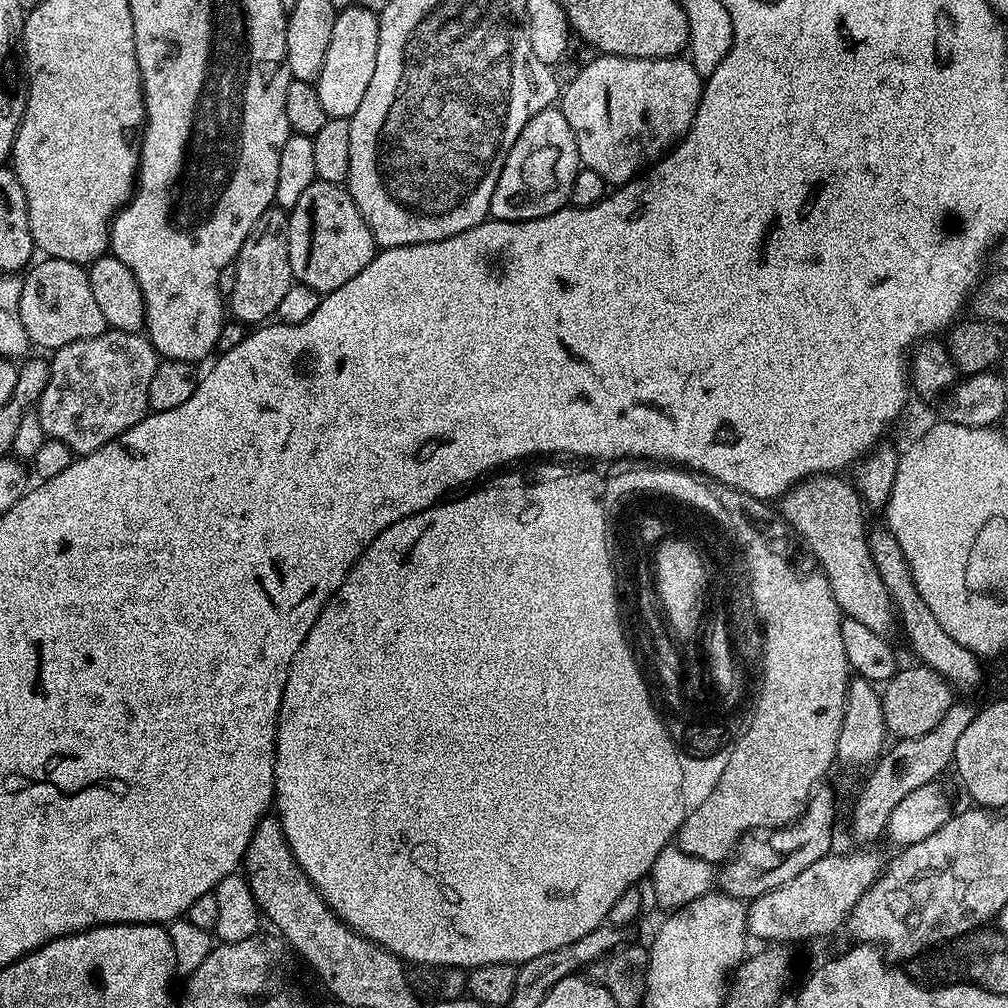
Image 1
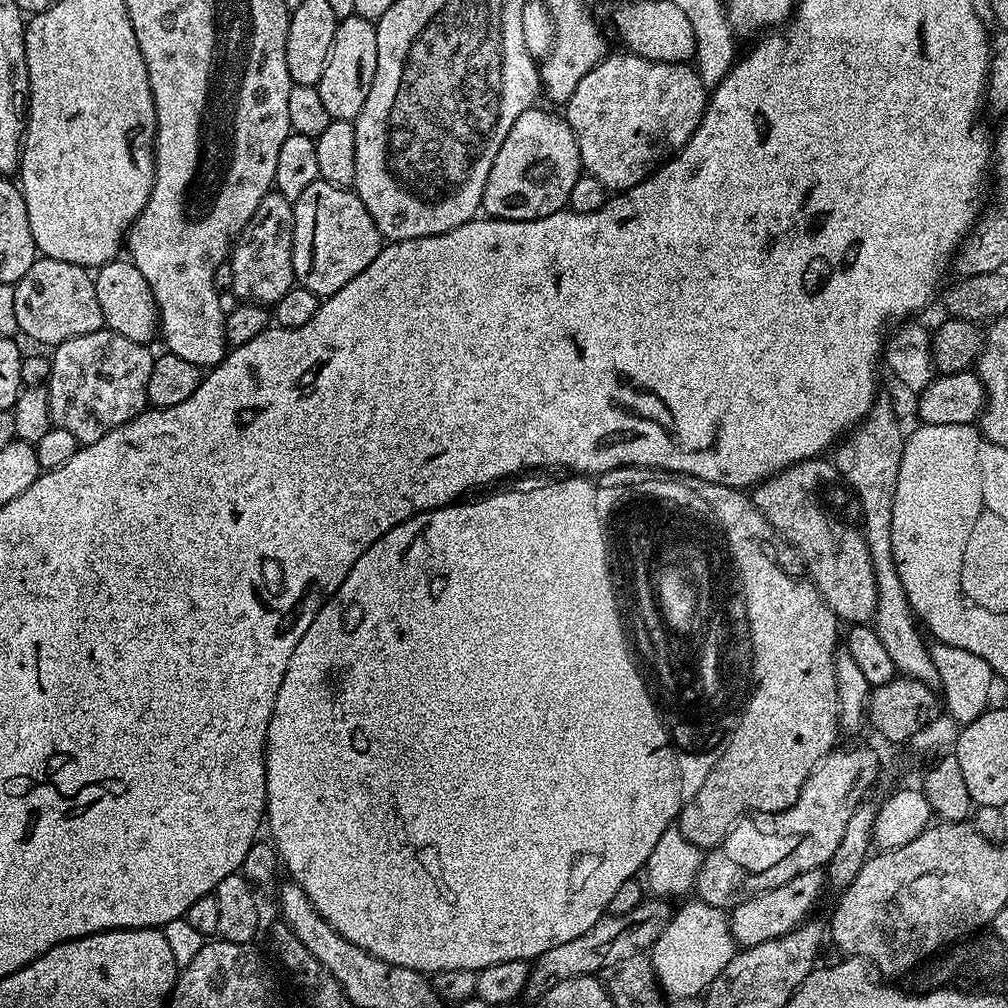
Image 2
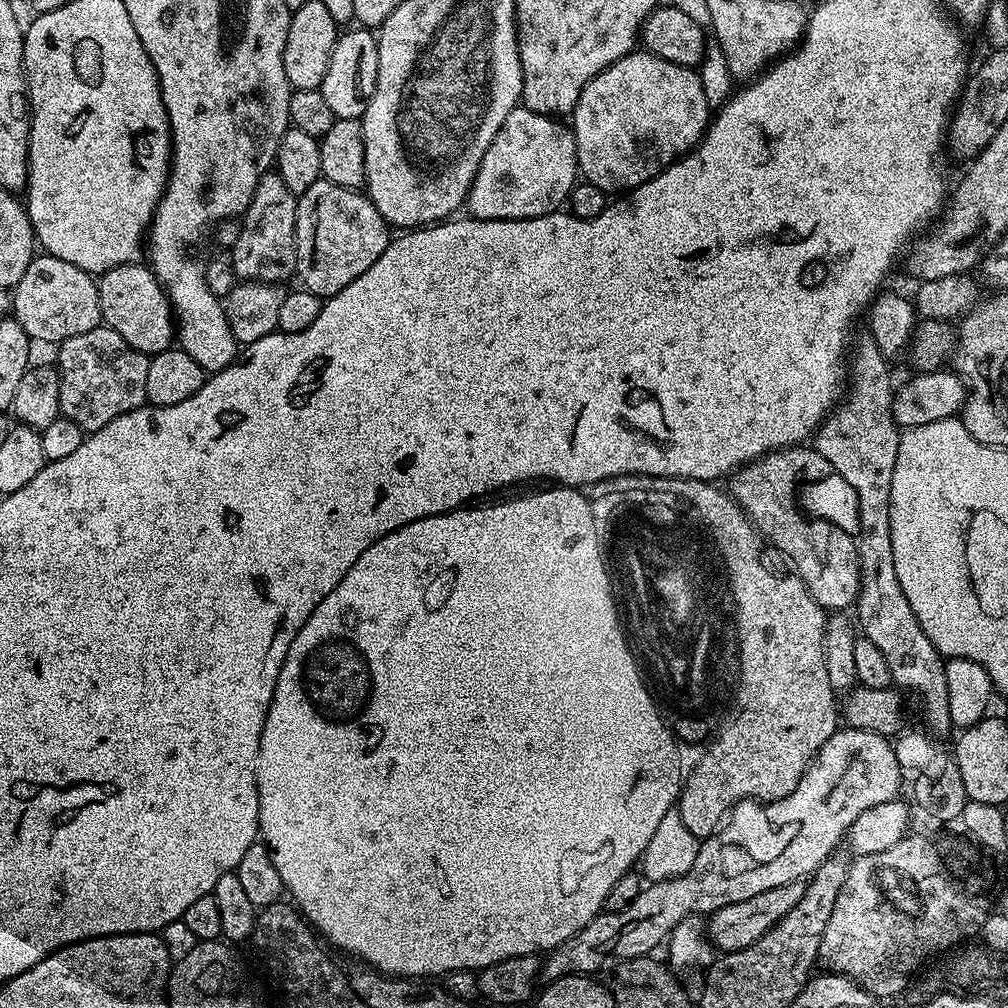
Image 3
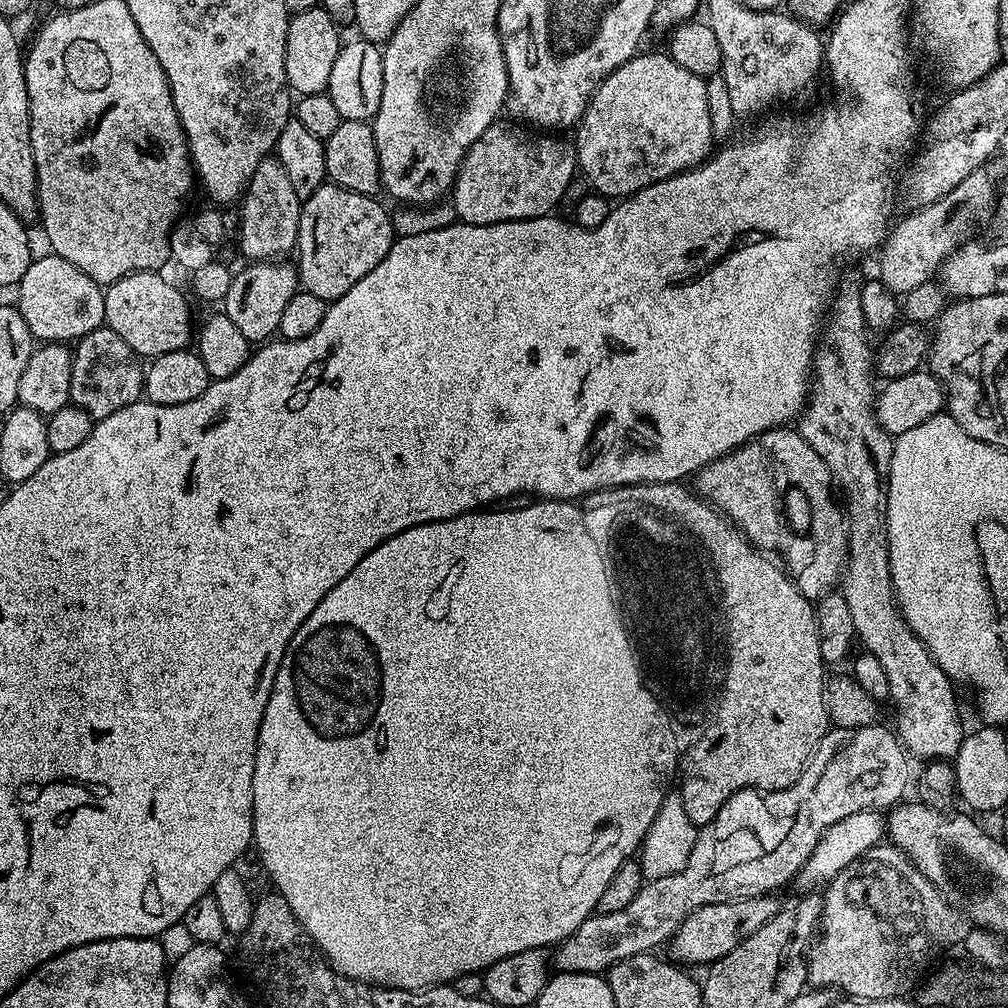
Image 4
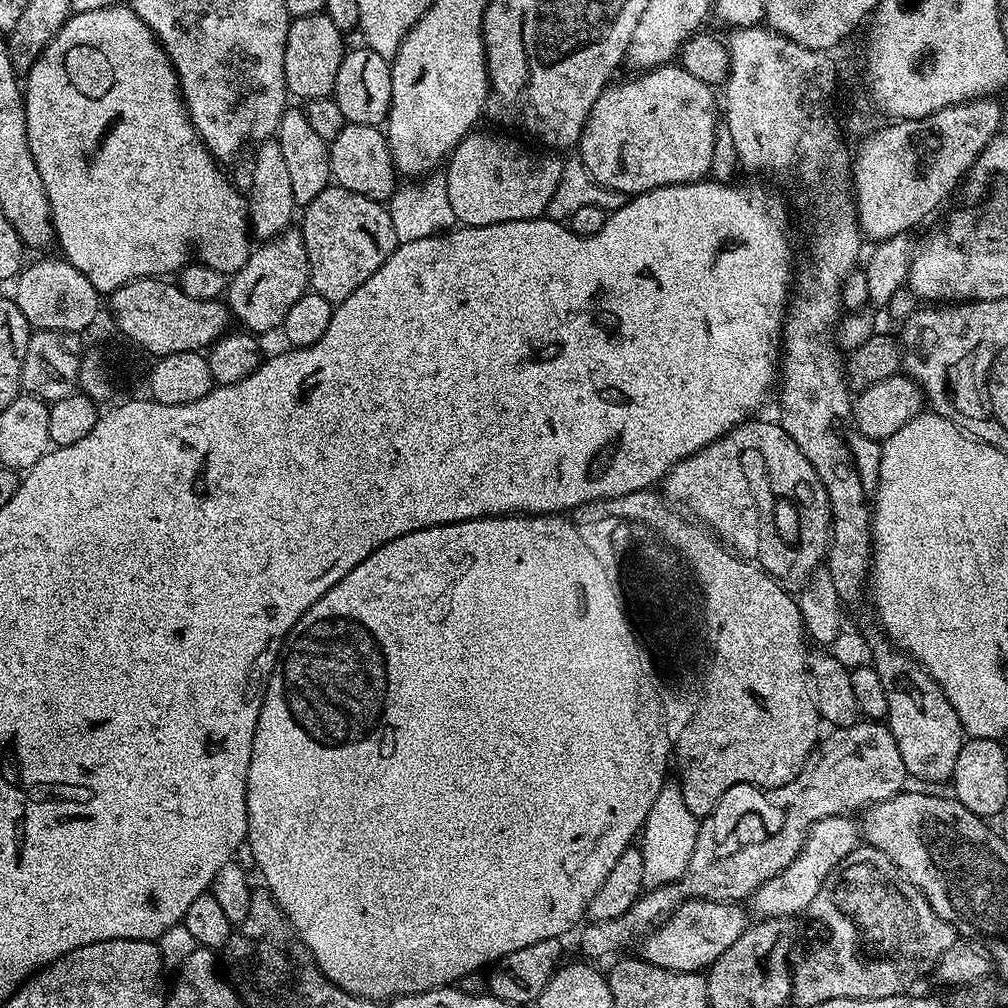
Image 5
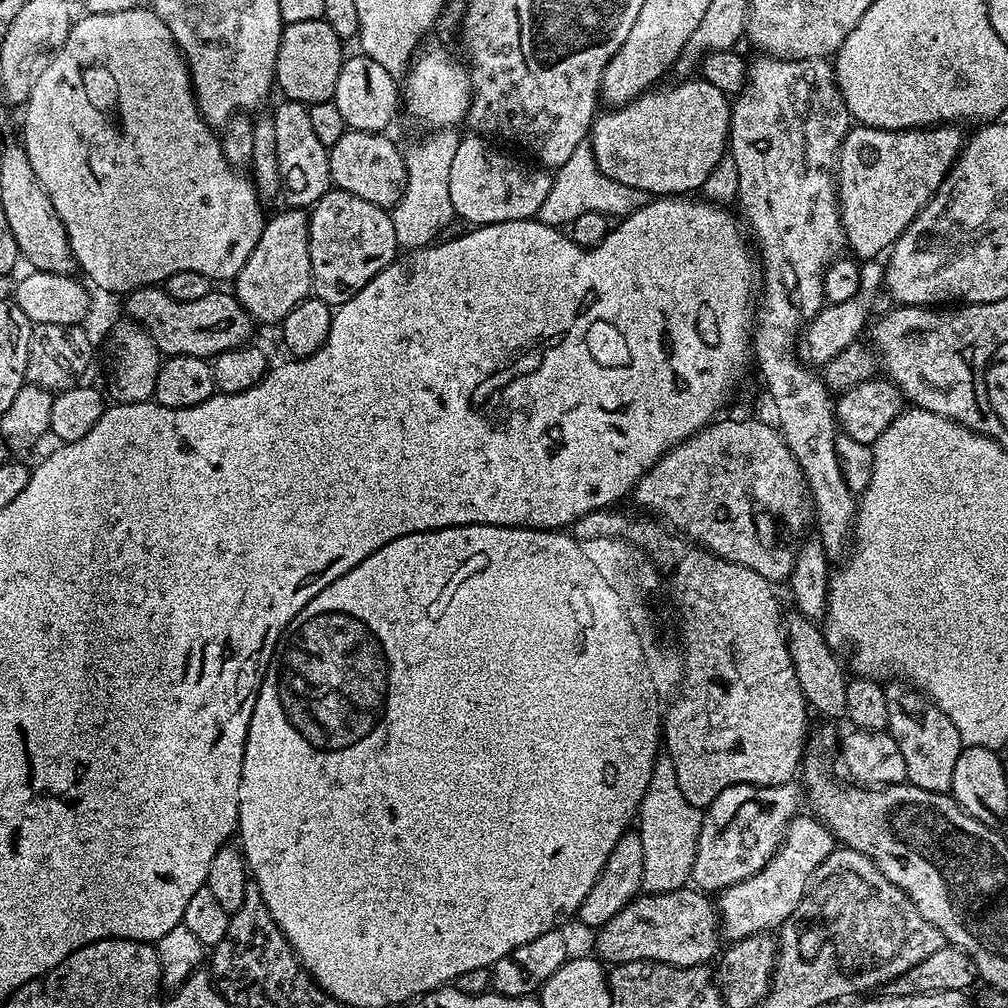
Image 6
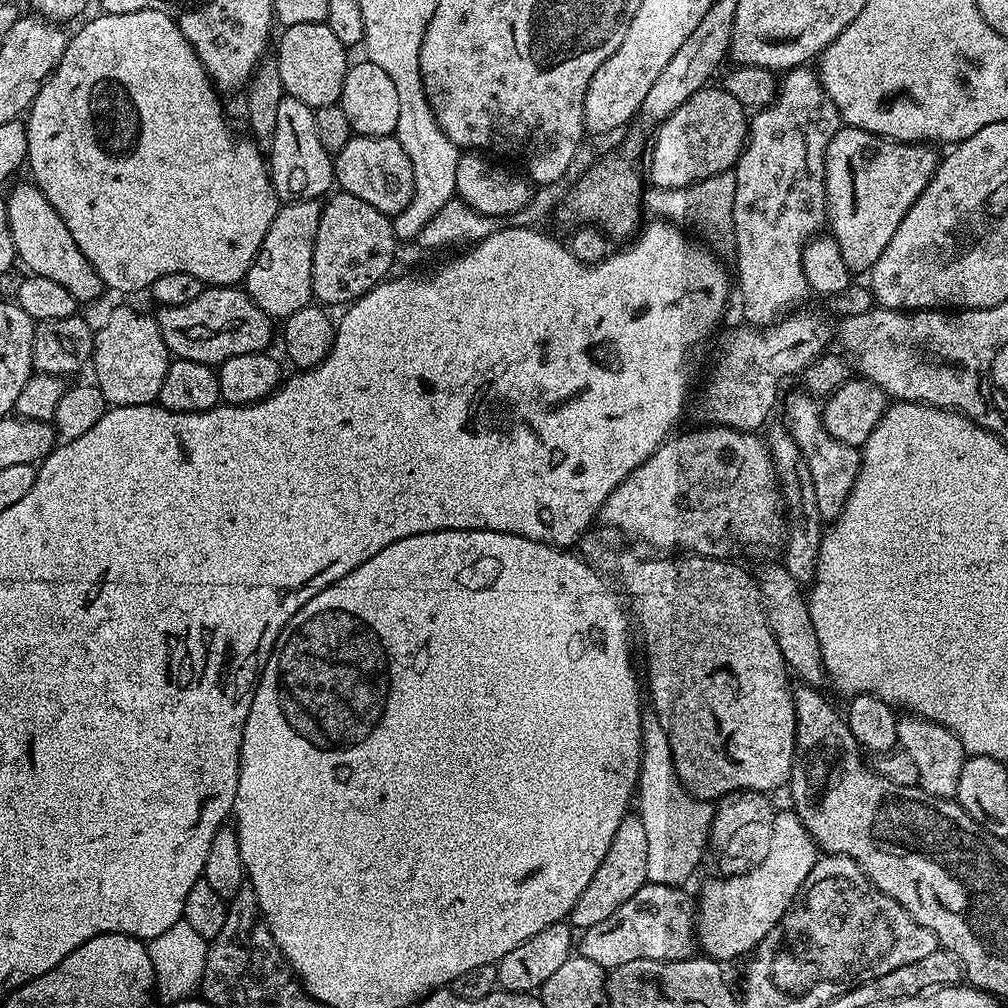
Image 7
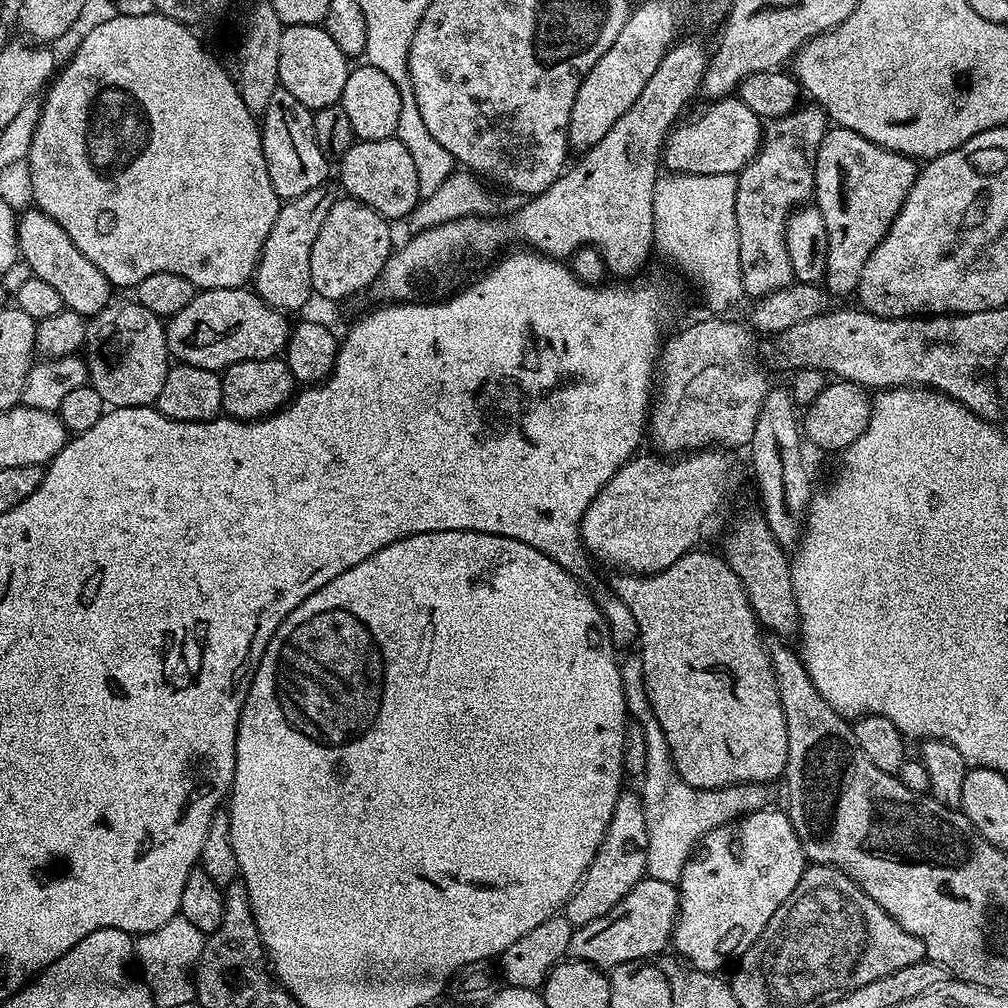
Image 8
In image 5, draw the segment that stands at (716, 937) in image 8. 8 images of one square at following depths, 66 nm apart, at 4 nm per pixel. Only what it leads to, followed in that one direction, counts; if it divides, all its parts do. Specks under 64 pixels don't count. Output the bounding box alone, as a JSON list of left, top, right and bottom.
[750,815,861,918]

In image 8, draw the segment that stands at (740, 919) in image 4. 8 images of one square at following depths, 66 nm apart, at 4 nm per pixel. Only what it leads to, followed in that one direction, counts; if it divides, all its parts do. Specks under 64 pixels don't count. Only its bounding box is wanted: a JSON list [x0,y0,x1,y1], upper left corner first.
[568,878,680,970]

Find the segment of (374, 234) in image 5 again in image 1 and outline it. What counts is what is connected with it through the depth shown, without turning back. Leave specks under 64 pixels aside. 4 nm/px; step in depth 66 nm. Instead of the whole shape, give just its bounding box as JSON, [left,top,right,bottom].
[288,180,378,294]

